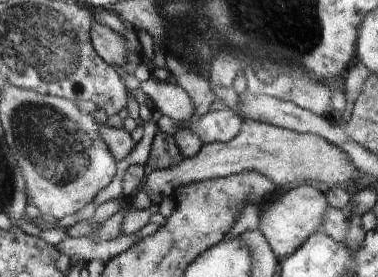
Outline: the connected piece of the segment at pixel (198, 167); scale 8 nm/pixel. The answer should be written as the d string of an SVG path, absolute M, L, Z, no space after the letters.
M242 118L239 132L228 142L203 144L202 149L191 158L184 158L174 167L162 171L152 171L141 189L148 195L161 193L173 197L178 187L198 181L230 177L236 173L256 171L272 179L281 191L294 189L300 185L328 184L338 186L348 179L362 177L347 154L336 144L328 143L318 134L302 134L287 128L277 128L267 123L260 123Z

